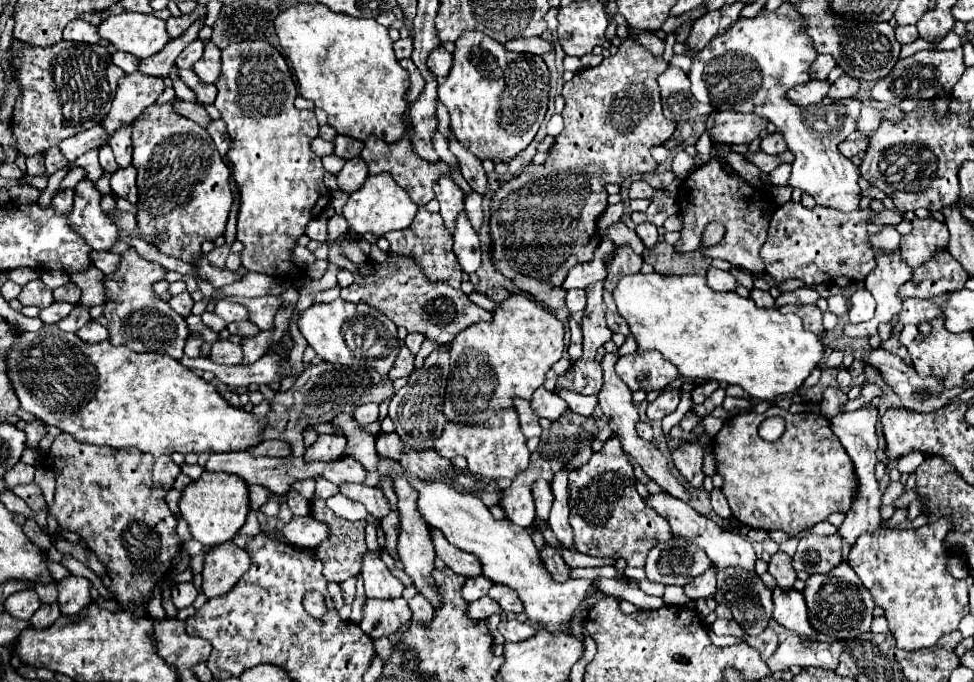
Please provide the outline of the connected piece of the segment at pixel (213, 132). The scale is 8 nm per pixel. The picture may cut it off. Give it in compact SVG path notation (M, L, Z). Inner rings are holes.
M211 121L205 131L211 135L211 139L215 141L221 157L225 159L225 153L227 153L227 147L229 147L229 135L227 135L227 129L225 129L225 123L223 121Z

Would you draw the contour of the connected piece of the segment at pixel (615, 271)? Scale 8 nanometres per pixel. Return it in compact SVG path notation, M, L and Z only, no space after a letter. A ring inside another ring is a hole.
M617 247L613 251L613 259L605 265L607 269L607 277L605 277L605 289L607 291L613 291L617 281L623 277L623 275L629 275L629 273L637 273L641 269L641 263L643 259L639 255L635 255L631 251L631 247Z

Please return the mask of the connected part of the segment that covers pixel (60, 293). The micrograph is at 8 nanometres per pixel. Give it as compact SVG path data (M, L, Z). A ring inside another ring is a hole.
M67 283L67 285L57 287L53 291L55 301L67 301L67 303L73 303L73 305L75 305L75 295L81 295L81 289L77 285L73 285L73 283Z

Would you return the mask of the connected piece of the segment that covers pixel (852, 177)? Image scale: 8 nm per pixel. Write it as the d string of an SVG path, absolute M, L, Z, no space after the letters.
M781 3L777 11L763 7L753 19L739 17L737 23L723 35L715 35L715 39L693 57L689 71L691 93L697 101L715 107L715 111L755 113L769 119L783 133L789 151L795 155L791 187L809 193L821 207L853 211L859 209L861 201L861 187L857 183L859 167L843 157L837 145L857 129L863 101L857 97L825 97L815 105L803 107L803 115L799 115L799 105L785 99L791 87L809 81L807 71L815 57L817 51L807 35L807 25L791 3Z

